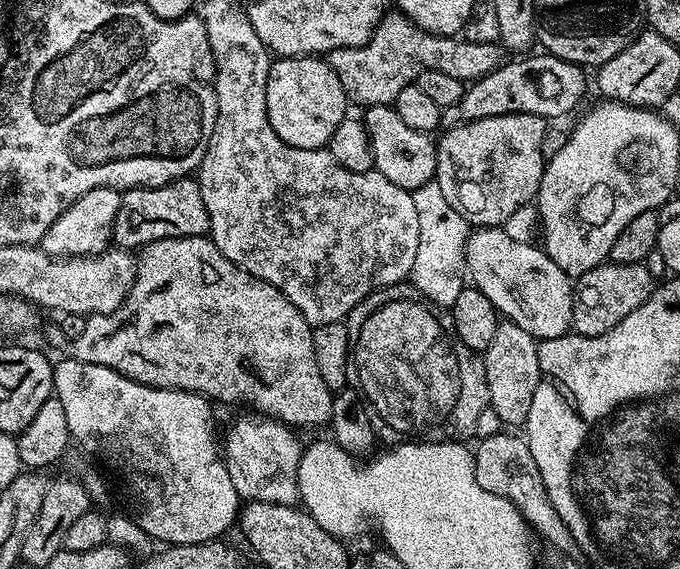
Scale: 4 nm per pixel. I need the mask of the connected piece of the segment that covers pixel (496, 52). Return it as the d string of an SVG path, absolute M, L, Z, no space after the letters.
M399 10L385 11L375 34L360 48L339 48L327 53L329 66L338 74L342 90L353 105L395 105L398 93L416 83L418 74L442 70L450 78L471 82L499 68L506 52L499 43L474 42L456 36L436 36L414 23Z

